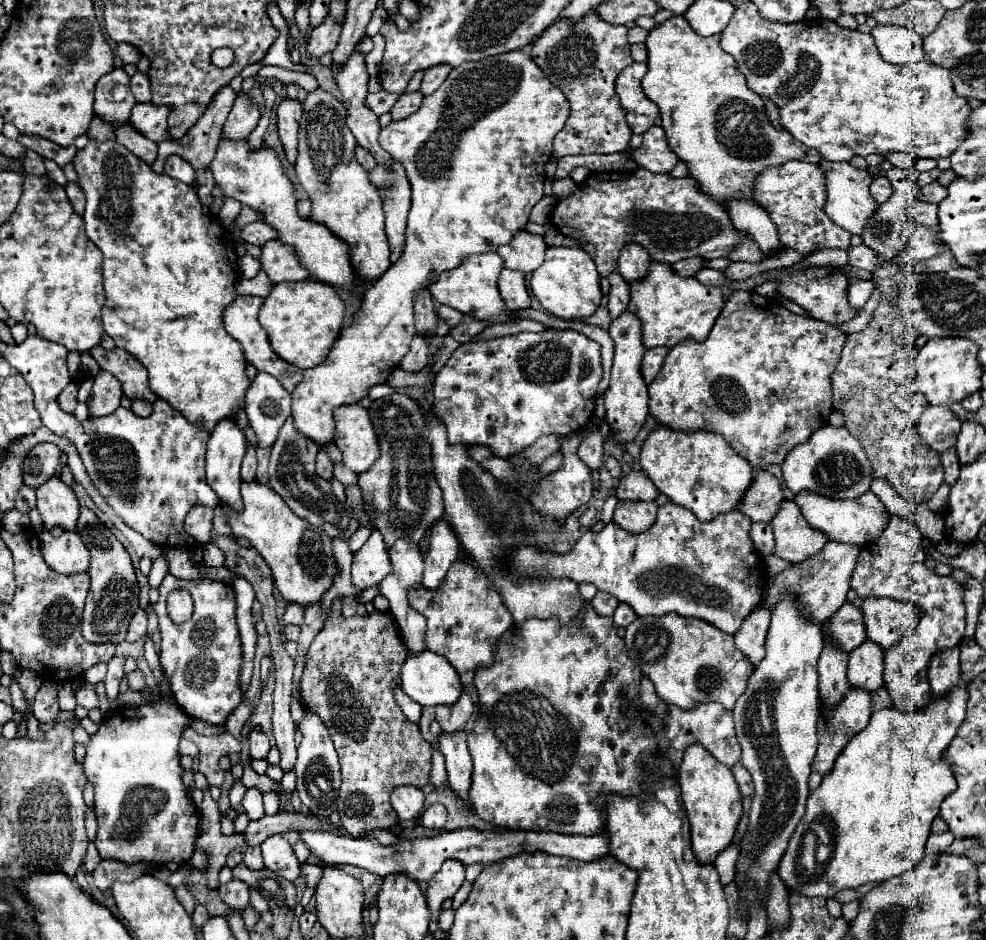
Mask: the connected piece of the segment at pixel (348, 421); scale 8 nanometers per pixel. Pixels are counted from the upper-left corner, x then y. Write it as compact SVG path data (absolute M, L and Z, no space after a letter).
M352 404L334 412L338 440L336 446L344 456L344 466L356 474L368 470L380 458L380 446L370 422L368 410Z

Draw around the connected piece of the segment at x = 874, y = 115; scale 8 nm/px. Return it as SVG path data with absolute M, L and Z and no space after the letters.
M744 2L736 8L732 20L728 22L728 26L724 28L722 32L722 40L720 40L720 46L724 52L728 52L730 56L734 56L736 64L738 64L738 70L746 76L748 80L748 86L762 98L768 98L772 100L778 110L780 110L780 124L796 138L800 140L802 144L810 146L810 148L816 148L824 160L832 160L832 162L842 162L842 160L850 160L854 156L868 156L868 154L892 154L892 152L908 152L908 154L914 154L918 158L934 158L934 160L940 160L940 158L948 158L954 154L954 150L964 142L964 138L968 138L968 116L970 116L970 104L966 98L960 98L956 92L954 92L954 84L952 84L952 78L950 78L950 72L934 62L930 62L928 58L922 58L914 64L906 64L906 66L898 66L898 64L888 64L874 40L870 34L862 34L858 30L846 30L842 26L838 26L836 22L832 20L824 20L824 18L816 18L816 20L802 20L802 22L796 22L796 24L776 24L776 22L768 22L764 20L760 14L758 14L758 8L754 6L754 2Z

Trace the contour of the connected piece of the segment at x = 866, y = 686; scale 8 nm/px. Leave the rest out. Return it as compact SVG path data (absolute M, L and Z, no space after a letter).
M866 640L862 646L850 652L848 660L848 682L854 688L862 688L866 692L874 692L884 686L884 650Z

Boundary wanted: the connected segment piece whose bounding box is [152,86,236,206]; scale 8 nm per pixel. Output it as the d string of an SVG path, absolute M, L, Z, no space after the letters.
M224 86L224 88L214 96L214 100L210 102L210 106L208 106L208 110L204 112L204 116L186 132L186 136L184 136L180 142L160 142L160 144L158 144L158 158L156 158L154 166L152 166L154 172L162 172L164 158L170 156L170 154L176 154L176 156L180 156L180 158L192 158L192 168L196 170L196 174L198 174L198 178L200 178L200 180L198 180L198 182L200 182L198 198L200 198L200 202L206 204L206 206L212 202L210 192L212 192L212 186L214 186L214 180L210 180L210 178L212 178L212 174L210 174L210 162L212 162L212 158L214 158L214 154L216 154L218 142L220 142L220 132L222 132L222 126L224 126L224 122L226 122L228 112L230 112L230 108L232 108L232 104L234 104L234 98L236 98L236 92L234 92L230 86Z

